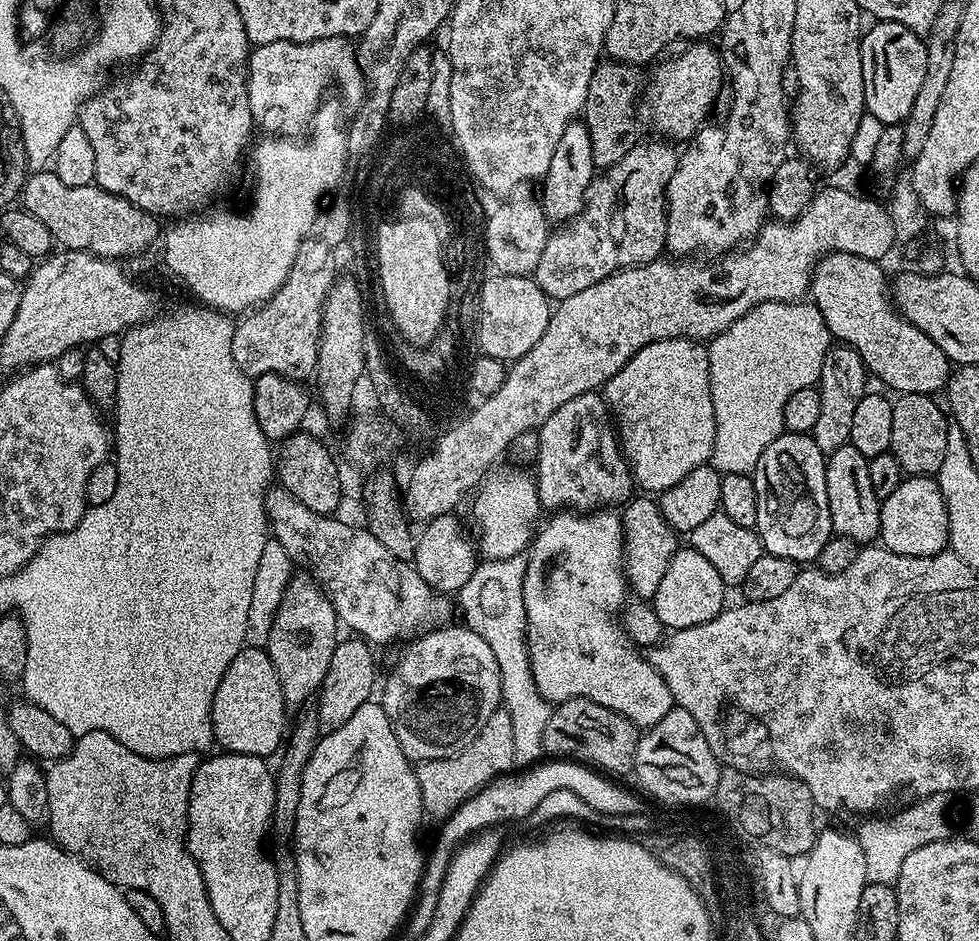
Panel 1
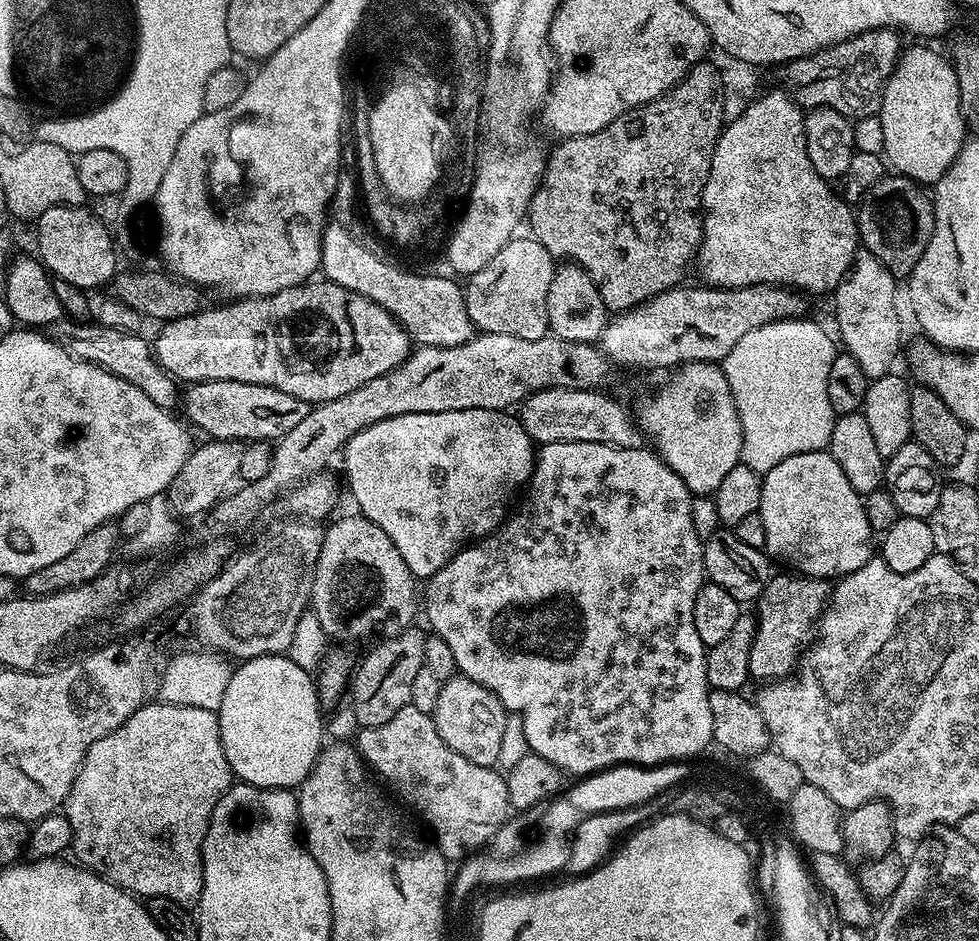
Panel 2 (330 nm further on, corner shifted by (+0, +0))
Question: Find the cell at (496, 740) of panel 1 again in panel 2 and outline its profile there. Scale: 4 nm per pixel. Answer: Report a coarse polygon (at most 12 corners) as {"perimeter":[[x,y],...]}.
{"perimeter":[[407,704],[354,747],[432,827],[479,853],[510,819],[496,768],[454,754]]}

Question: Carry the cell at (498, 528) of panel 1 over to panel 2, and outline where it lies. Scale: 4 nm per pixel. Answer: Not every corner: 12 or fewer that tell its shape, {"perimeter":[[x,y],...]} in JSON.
{"perimeter":[[504,410],[415,412],[342,449],[413,577],[504,523],[537,449]]}

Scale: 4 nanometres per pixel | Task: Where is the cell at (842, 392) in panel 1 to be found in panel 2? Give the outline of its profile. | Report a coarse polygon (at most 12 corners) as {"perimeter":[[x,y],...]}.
{"perimeter":[[857,251],[834,293],[843,351],[869,381],[900,352],[897,277]]}

